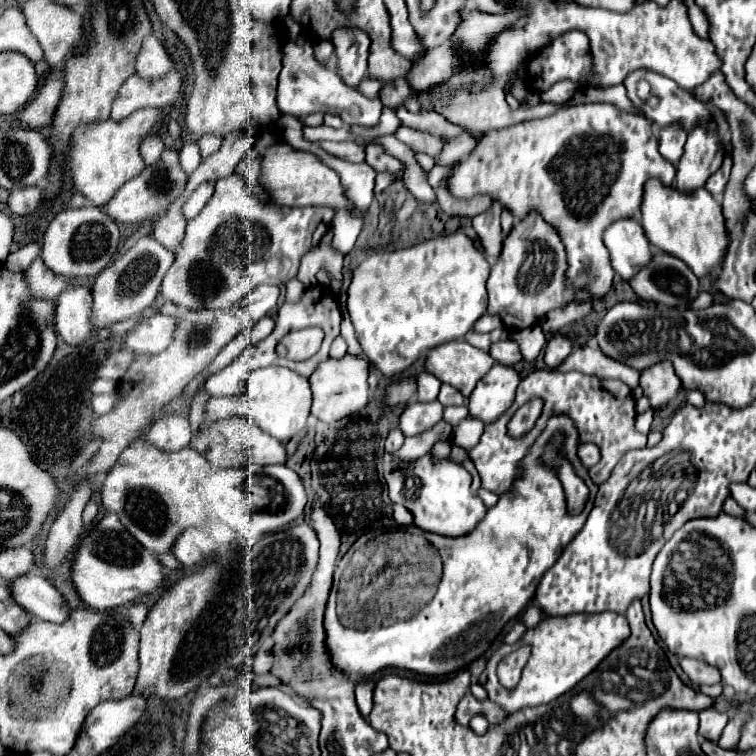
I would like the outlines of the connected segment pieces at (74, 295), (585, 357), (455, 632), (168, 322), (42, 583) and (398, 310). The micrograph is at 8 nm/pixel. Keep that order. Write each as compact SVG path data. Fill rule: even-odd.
M85 285L69 287L57 297L55 309L55 329L69 345L81 345L89 333L91 315L91 291Z
M579 347L575 349L563 367L557 367L555 371L567 373L571 369L579 369L585 375L597 377L597 379L619 379L627 383L631 389L639 385L639 371L631 371L627 365L619 365L617 361L611 361L607 355L599 353L593 347Z
M567 415L551 417L535 443L543 441L541 447L545 447L549 441L547 437L557 429L567 433L567 457L575 461L575 471L591 489L587 507L579 515L569 515L563 499L563 487L555 471L539 465L537 457L525 455L511 491L501 495L495 507L487 509L483 521L479 521L471 533L461 537L427 533L427 539L431 539L441 553L443 579L437 585L439 595L433 595L433 599L415 615L387 627L359 631L341 625L335 609L335 597L329 597L323 619L325 643L329 659L339 673L363 679L371 679L383 669L405 669L427 677L451 675L479 659L501 635L503 627L525 611L543 573L557 561L561 549L579 533L579 527L583 527L598 491L598 485L589 477L589 469L579 461L579 431Z
M151 315L143 319L131 333L125 337L125 347L137 355L145 353L159 353L165 351L171 343L171 335L177 327L177 317L169 315Z
M27 573L15 581L11 581L11 595L13 601L19 603L31 617L51 623L67 621L71 609L63 595L49 583L49 579Z
M459 233L411 249L367 256L353 271L347 299L363 353L385 379L393 379L411 367L421 353L463 337L487 309L487 277L487 259L471 239ZM427 263L433 263L433 269ZM435 269L445 271L445 277L437 275Z

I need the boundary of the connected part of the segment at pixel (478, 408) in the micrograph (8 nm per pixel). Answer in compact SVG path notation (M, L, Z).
M499 363L493 365L493 369L477 383L469 397L469 417L483 421L485 425L499 419L499 415L511 407L519 381L521 379L513 367Z

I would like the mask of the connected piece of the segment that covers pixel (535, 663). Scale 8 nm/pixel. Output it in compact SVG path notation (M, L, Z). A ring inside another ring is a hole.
M595 613L595 615L565 615L555 619L541 621L539 627L529 629L525 637L515 645L503 645L499 651L493 653L489 659L485 671L479 677L479 683L487 689L489 699L499 703L507 713L515 713L523 707L537 707L545 705L559 695L573 689L585 675L589 675L615 647L619 647L629 637L629 625L625 615L615 613ZM521 645L531 647L531 657L523 669L521 681L513 689L501 687L497 679L497 663L509 653L515 651Z

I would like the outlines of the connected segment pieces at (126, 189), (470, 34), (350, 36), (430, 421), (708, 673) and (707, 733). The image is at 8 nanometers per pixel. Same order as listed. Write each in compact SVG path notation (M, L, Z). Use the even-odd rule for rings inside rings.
M167 149L155 165L145 167L141 175L133 177L133 179L129 179L129 183L121 185L121 189L107 203L107 215L111 219L115 219L117 223L143 223L151 215L165 213L169 203L181 195L181 191L185 189L185 183L187 183L187 175L183 173L183 169L179 165L177 151Z
M463 9L459 11L459 27L453 37L459 39L459 47L463 47L463 51L477 51L479 47L487 47L487 39L491 39L491 35L499 35L503 27L511 27L519 15L523 15L523 11L509 15L489 15Z
M343 27L333 33L333 45L337 55L339 77L347 87L359 87L367 73L369 57L369 39L363 31Z
M411 403L405 407L405 411L399 417L399 427L405 437L419 435L435 425L435 421L441 419L441 403Z
M681 657L679 661L681 669L685 671L685 675L697 683L697 685L713 685L713 683L721 683L721 675L715 667L711 667L709 663L703 663L699 659L691 659L691 657Z
M703 709L699 713L699 717L701 717L699 735L705 737L705 739L711 739L711 741L719 741L721 731L729 721L729 715L721 713L721 711L715 711L715 709Z

